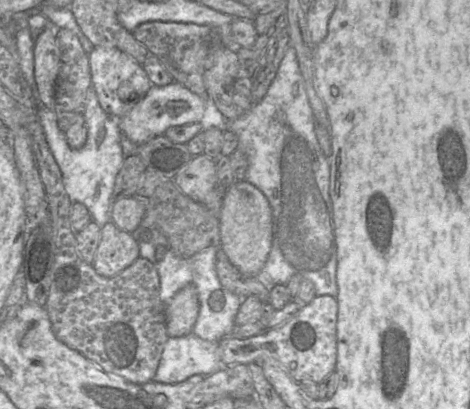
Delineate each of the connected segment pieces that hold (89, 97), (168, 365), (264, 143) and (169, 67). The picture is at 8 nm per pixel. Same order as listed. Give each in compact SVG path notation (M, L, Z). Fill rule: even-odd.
M90 86L86 93L84 119L88 135L85 144L79 149L69 146L65 133L57 124L55 109L41 105L38 117L49 148L61 170L63 184L70 199L84 204L90 212L92 222L102 228L110 219L111 195L115 180L124 162L121 147L121 130L118 119L106 113L100 103L96 90Z
M193 333L181 337L169 337L153 381L164 384L178 384L193 375L206 377L226 367L228 365L223 363L219 355L218 342L203 340Z
M289 45L285 51L284 57L281 60L275 78L273 79L271 85L269 86L267 93L262 98L262 100L254 104L249 111L247 111L242 116L227 120L227 130L234 132L238 137L238 148L241 150L247 157L248 167L245 173L244 180L251 183L257 187L267 198L270 207L272 209L272 247L266 263L257 276L261 277L263 280L269 280L272 285L276 284L286 284L291 277L300 276L303 279L310 280L315 287L315 296L330 295L337 297L338 294L338 285L337 285L337 251L336 243L333 235L332 221L331 221L331 203L329 195L329 180L330 180L330 163L329 156L332 154L331 146L331 134L329 129L329 120L328 127L316 124L315 131L315 119L313 112L307 97L307 92L305 89L305 83L303 76L301 74L297 55L294 47Z
M148 21L131 32L150 53L158 57L175 82L181 83L202 99L209 99L203 75L213 65L213 55L224 47L218 29L211 25L194 23Z

